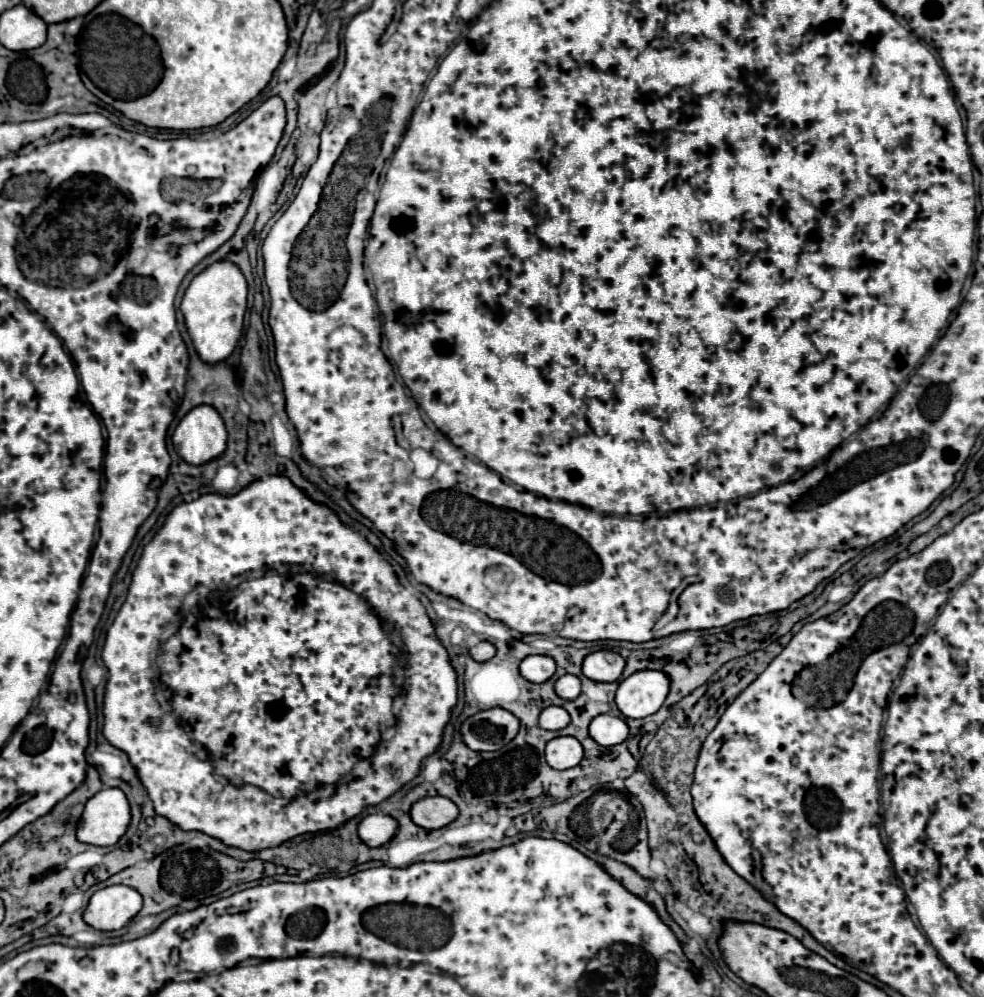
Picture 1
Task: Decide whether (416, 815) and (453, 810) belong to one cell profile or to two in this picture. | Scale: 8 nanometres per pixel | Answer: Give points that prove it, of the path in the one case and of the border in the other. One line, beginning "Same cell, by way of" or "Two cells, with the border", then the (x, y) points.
Same cell, by way of (434, 814)

